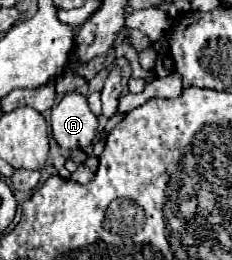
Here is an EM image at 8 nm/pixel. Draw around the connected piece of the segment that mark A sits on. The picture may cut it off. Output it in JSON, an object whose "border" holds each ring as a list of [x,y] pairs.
{"border":[[[65,93],[51,109],[53,137],[63,149],[85,149],[97,133],[97,117],[81,93]]]}

